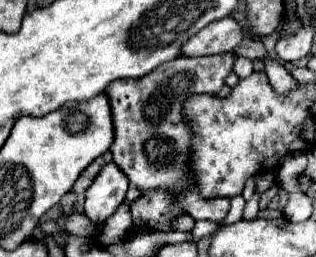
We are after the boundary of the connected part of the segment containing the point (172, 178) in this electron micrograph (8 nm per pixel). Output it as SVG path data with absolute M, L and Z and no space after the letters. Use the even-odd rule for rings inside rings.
M235 54L213 56L177 56L177 60L161 64L145 80L113 80L105 94L111 102L115 140L111 146L113 162L125 172L129 184L141 194L169 192L173 204L195 220L221 222L229 212L229 198L195 198L191 200L191 182L197 182L191 168L191 144L195 132L189 122L183 120L183 100L193 94L215 96L225 78L233 72ZM147 108L147 118L145 118Z

